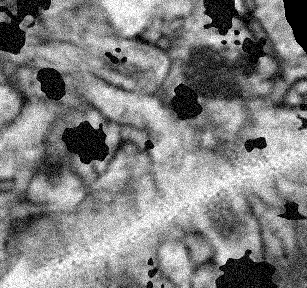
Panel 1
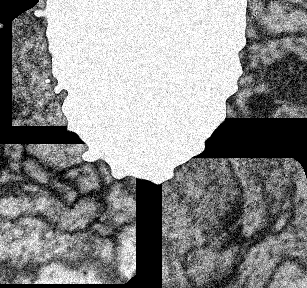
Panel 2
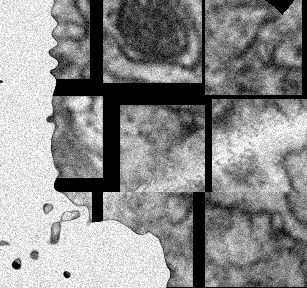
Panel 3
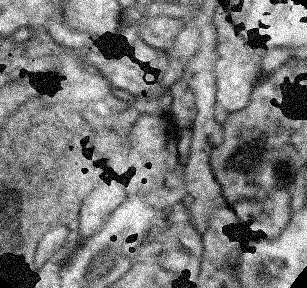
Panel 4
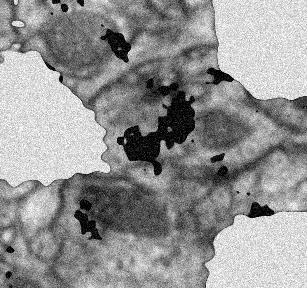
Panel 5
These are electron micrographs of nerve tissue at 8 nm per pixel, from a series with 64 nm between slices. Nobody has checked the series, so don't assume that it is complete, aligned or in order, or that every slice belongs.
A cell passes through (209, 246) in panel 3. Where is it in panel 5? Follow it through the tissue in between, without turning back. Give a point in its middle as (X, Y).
(269, 188)

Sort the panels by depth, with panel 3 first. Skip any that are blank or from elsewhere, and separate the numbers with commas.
3, 5, 1, 2, 4

